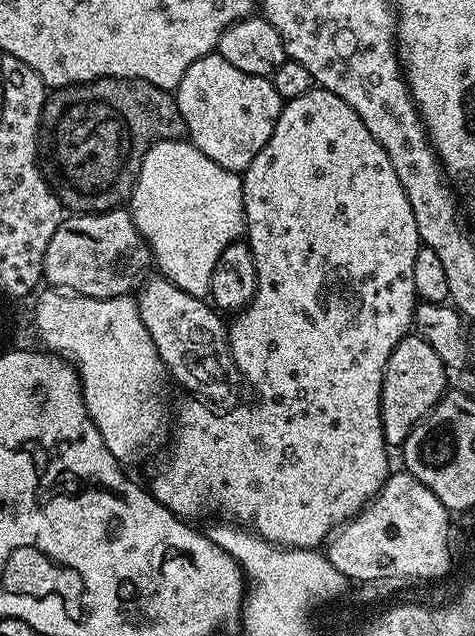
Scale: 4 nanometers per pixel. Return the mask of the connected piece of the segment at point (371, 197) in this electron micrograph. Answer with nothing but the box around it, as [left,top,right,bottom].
[150,86,422,551]

